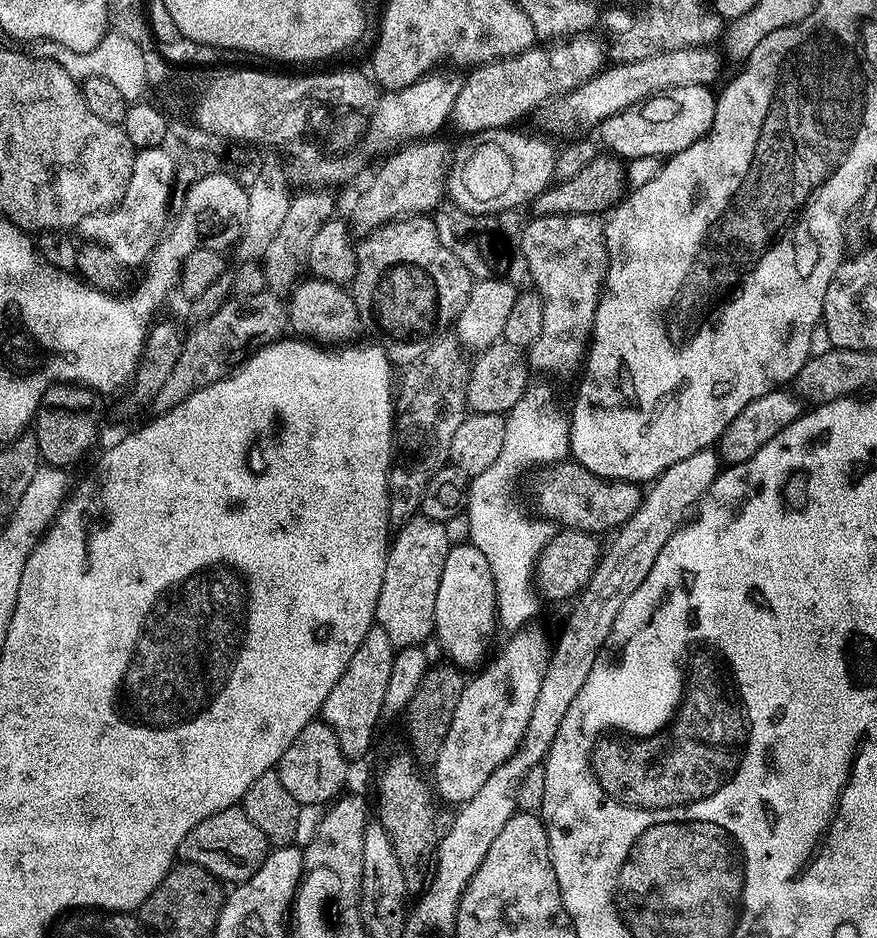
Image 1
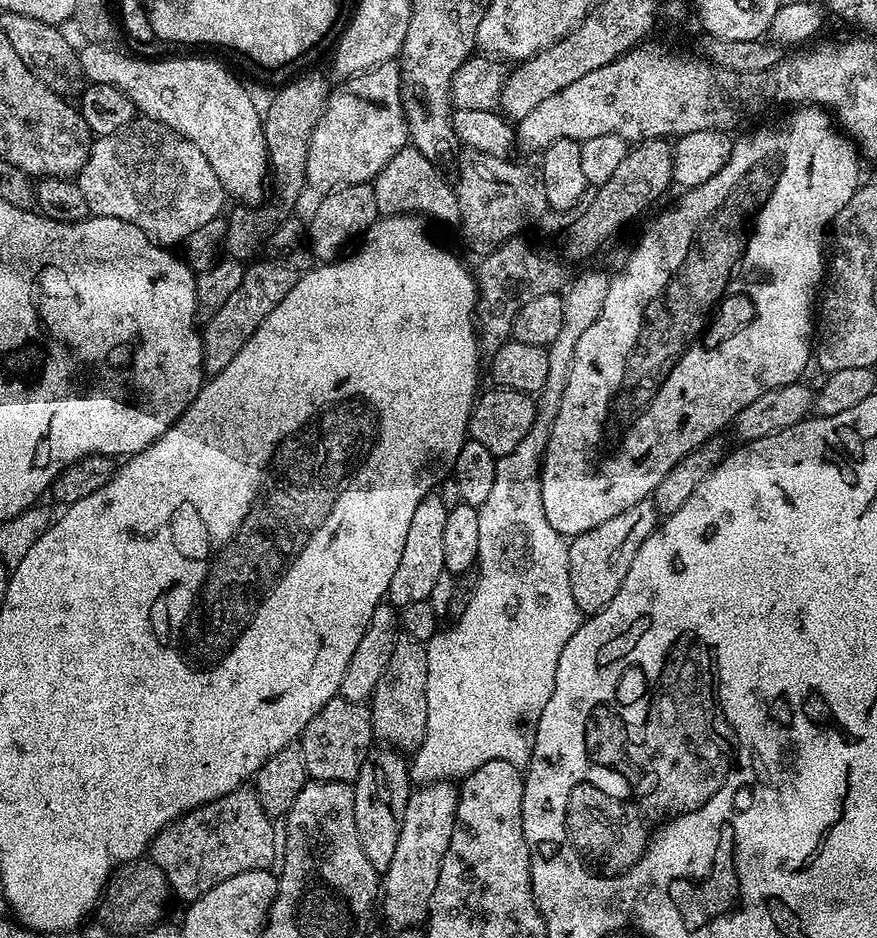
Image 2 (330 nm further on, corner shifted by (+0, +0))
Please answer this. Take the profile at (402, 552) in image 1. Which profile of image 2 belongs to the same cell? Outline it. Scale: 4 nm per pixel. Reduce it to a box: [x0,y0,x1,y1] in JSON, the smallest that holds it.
[386,494,448,610]

